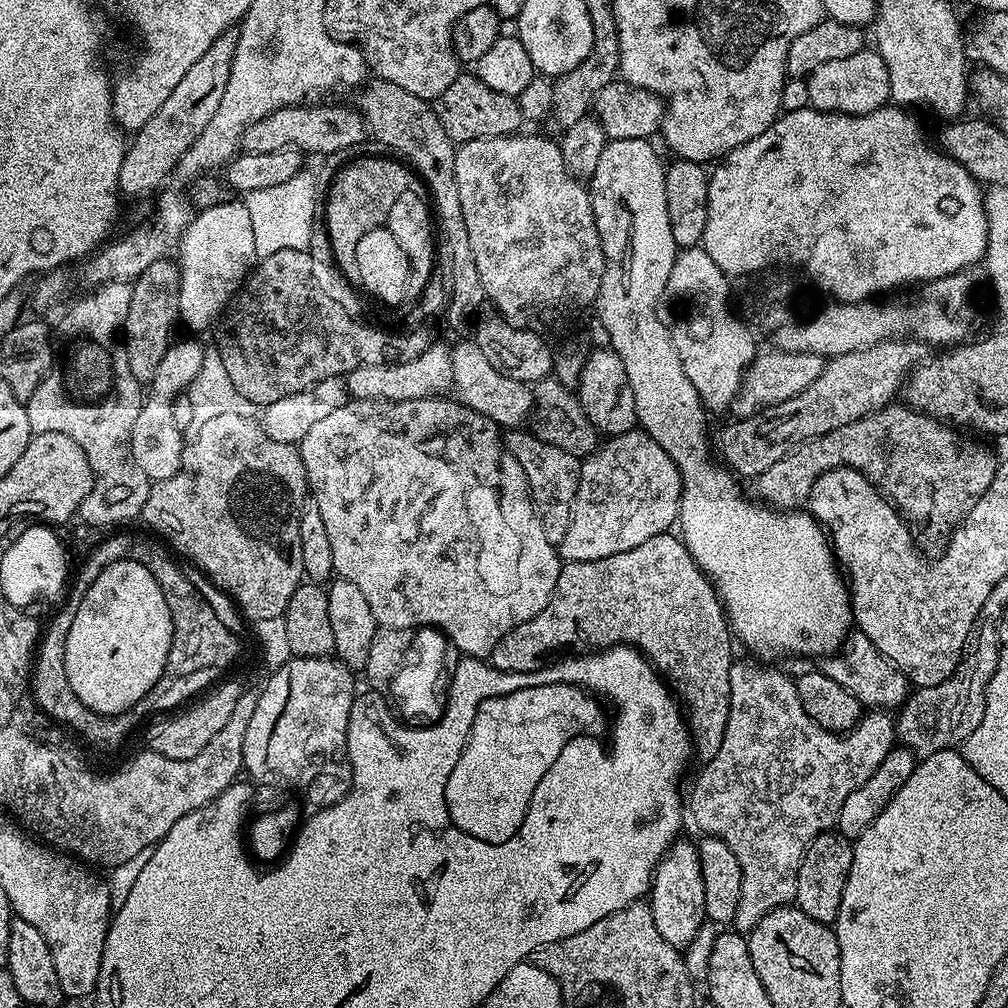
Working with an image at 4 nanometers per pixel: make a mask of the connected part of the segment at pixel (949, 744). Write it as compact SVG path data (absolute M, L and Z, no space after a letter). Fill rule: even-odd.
M986 606L977 616L968 635L968 647L949 680L938 682L938 686L916 688L899 709L898 715L895 717L899 743L916 753L917 757L923 758L947 748L955 749L957 746L963 745L964 740L972 731L977 730L978 724L982 720L983 708L986 706L987 683L990 682L995 666L998 665L999 652L1002 647L1000 635L996 629L1001 609L992 607Z

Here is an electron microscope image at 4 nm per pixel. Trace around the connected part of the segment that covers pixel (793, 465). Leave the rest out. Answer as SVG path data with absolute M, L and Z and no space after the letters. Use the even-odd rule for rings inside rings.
M896 407L871 412L846 426L838 426L838 430L796 445L770 470L755 477L755 495L765 505L792 510L797 507L796 500L807 501L814 482L822 474L835 468L852 468L875 484L909 521L928 524L932 532L947 533L994 482L998 456L984 444L960 440L957 429L945 421L914 408Z

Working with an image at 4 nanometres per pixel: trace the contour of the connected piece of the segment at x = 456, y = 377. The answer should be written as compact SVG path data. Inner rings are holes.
M475 342L460 344L457 348L451 349L452 354L452 388L455 399L460 403L472 408L475 412L480 412L486 418L490 418L504 430L516 430L521 427L524 419L531 417L534 412L534 401L532 398L532 388L527 384L518 382L506 374L502 374L478 350Z

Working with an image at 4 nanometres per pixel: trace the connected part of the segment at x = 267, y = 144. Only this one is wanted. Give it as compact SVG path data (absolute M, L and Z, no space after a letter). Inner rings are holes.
M316 102L311 106L293 106L290 108L280 108L274 114L268 114L266 118L262 118L258 122L254 122L250 127L244 129L244 135L242 137L242 148L245 152L253 152L254 154L274 154L274 150L290 150L291 148L294 151L301 154L309 154L308 152L313 152L316 156L332 156L335 152L344 152L347 148L352 148L355 144L360 144L366 140L366 125L364 123L363 116L360 115L359 111L355 107L352 108L343 108L340 104L320 104L324 102Z

